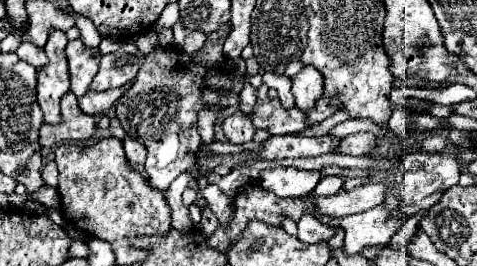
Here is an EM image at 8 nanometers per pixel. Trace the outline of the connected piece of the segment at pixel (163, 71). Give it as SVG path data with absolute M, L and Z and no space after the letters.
M230 23L222 25L218 31L210 33L204 47L190 55L186 51L180 51L176 47L156 47L152 53L146 55L146 61L144 65L140 67L136 79L134 79L134 85L120 97L120 101L116 103L116 117L120 121L120 125L124 127L124 131L142 141L142 145L146 145L148 149L148 159L146 159L146 173L148 173L148 181L152 185L152 189L158 189L158 191L166 191L170 187L170 183L186 173L186 171L192 171L196 167L196 175L198 175L198 157L196 153L200 151L200 145L202 145L202 139L198 139L198 131L196 131L196 125L198 125L198 113L202 109L220 109L220 105L210 105L210 103L204 103L202 95L206 91L214 91L210 85L206 85L206 77L208 75L214 75L214 73L224 73L228 75L230 69L228 69L228 59L226 55L222 53L222 45L226 41L230 33Z

